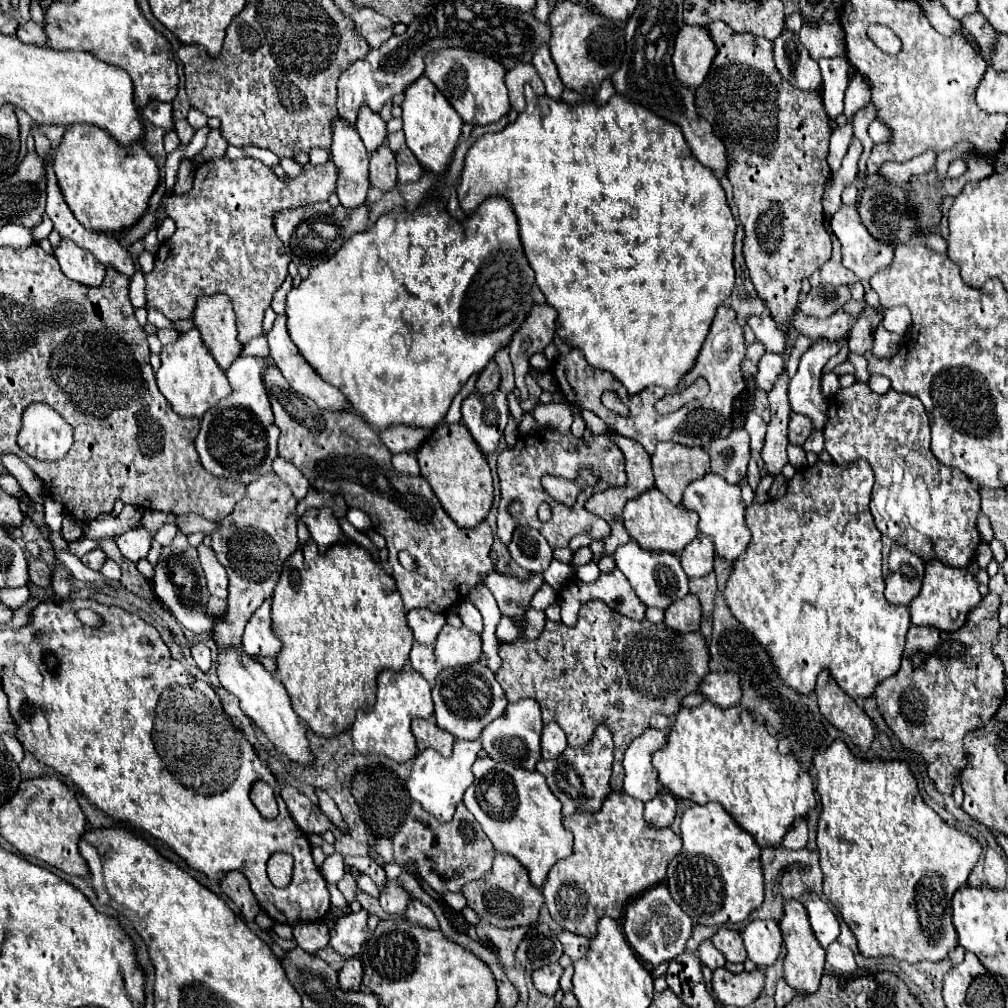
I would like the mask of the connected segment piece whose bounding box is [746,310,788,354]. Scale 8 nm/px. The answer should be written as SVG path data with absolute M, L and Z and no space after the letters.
M768 310L760 316L748 316L746 324L756 334L756 340L766 346L766 352L778 352L778 354L784 352L784 344L788 344L788 338L776 328Z

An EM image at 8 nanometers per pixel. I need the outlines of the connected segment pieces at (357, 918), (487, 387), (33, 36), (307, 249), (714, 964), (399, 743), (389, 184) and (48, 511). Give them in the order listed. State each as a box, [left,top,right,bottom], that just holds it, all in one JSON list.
[[330,910,368,956],[476,362,500,394],[16,22,46,46],[274,202,370,266],[698,940,726,972],[350,668,434,764],[370,144,396,192],[44,497,66,532]]

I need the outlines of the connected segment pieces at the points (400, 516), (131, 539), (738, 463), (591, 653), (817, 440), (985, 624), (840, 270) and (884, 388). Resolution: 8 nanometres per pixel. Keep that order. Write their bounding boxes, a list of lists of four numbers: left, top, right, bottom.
[[262,364,492,612],[116,528,152,562],[710,428,750,484],[496,600,708,792],[802,432,822,454],[874,592,1004,796],[820,244,858,286],[868,374,892,394]]

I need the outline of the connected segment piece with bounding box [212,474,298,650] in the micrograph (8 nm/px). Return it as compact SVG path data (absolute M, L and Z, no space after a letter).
M276 474L262 476L248 484L244 502L236 504L234 512L220 522L222 528L212 534L212 550L216 552L218 562L226 568L230 580L228 608L214 624L212 638L218 648L238 650L242 646L246 622L252 612L272 596L286 558L296 552L296 504L298 500L292 496L292 490Z

